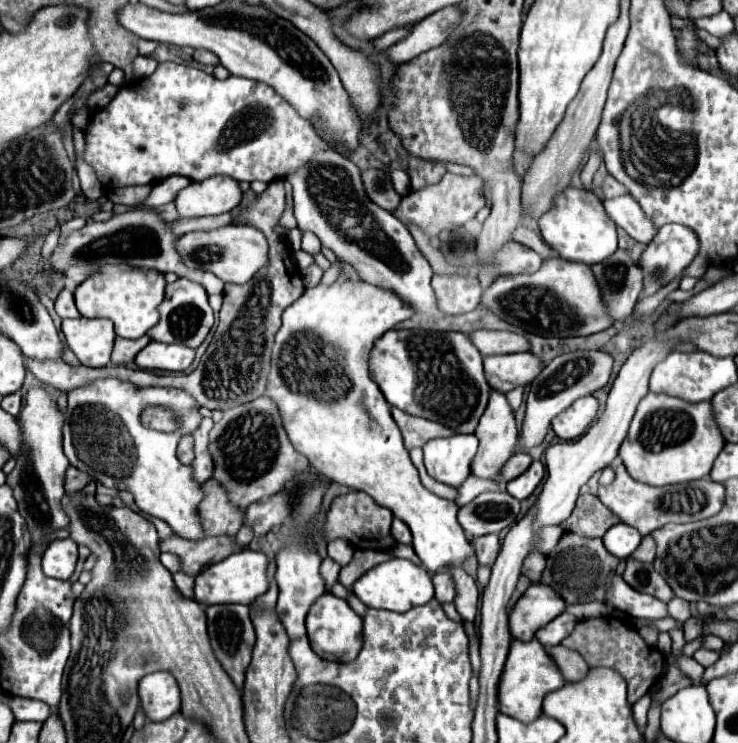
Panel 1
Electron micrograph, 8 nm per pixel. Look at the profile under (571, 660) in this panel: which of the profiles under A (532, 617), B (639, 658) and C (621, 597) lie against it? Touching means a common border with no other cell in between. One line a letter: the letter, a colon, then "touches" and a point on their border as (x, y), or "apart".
A: apart
B: touches (578, 653)
C: apart

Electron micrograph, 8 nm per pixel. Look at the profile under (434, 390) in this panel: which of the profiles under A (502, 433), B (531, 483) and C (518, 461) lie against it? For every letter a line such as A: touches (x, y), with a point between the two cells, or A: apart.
A: touches (484, 411)
B: apart
C: apart

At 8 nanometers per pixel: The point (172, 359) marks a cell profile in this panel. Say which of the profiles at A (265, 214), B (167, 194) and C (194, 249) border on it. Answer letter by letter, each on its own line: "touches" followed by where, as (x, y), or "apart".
A: touches (145, 369)
B: apart
C: apart

